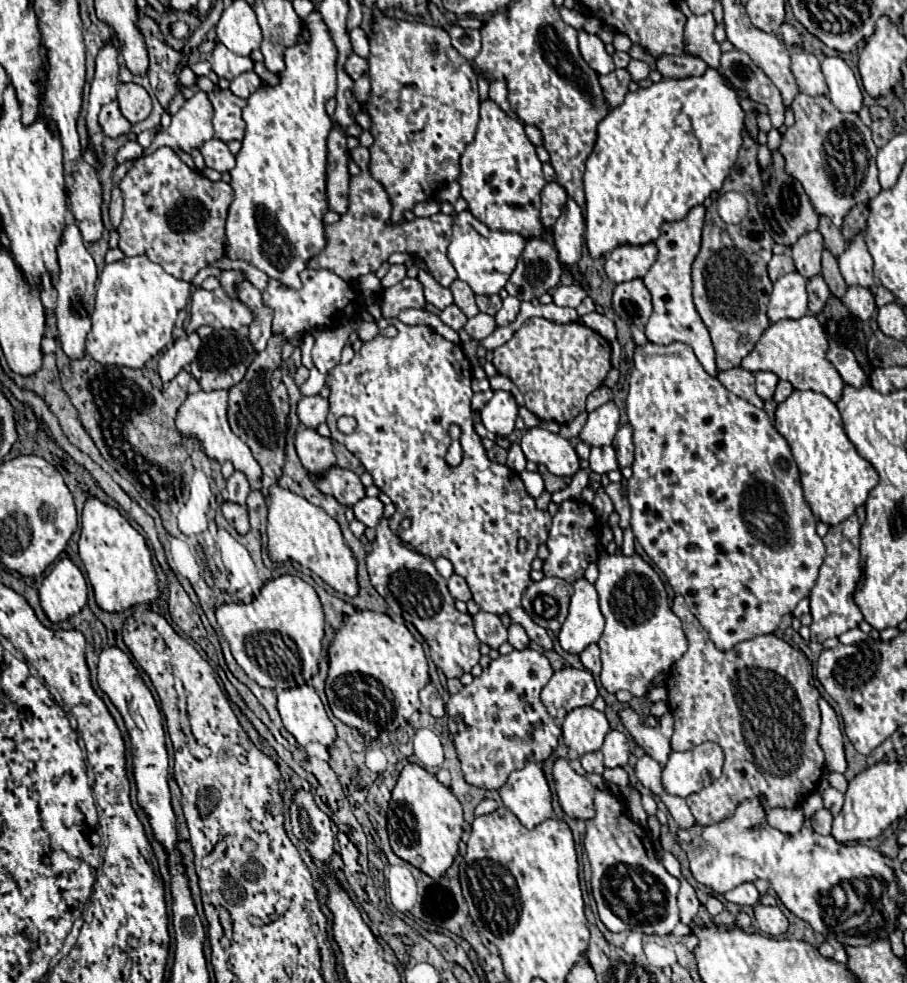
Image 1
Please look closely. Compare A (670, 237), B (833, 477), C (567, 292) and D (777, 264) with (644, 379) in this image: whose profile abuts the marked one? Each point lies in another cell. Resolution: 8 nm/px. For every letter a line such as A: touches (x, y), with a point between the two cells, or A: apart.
A: touches (692, 350)
B: touches (798, 471)
C: apart
D: apart

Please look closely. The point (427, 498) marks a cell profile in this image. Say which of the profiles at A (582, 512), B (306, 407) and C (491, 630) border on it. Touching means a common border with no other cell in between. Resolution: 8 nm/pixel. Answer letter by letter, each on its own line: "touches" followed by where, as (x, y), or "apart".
A: touches (549, 530)
B: touches (328, 409)
C: touches (490, 612)

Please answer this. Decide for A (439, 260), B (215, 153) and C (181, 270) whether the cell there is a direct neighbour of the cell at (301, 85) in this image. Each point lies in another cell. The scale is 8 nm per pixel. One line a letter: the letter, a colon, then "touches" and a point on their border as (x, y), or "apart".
A: touches (321, 250)
B: touches (235, 163)
C: touches (225, 231)

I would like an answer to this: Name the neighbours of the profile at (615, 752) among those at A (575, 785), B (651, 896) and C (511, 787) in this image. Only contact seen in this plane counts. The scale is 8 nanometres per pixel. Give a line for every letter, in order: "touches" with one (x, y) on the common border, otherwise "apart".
A: apart
B: apart
C: apart

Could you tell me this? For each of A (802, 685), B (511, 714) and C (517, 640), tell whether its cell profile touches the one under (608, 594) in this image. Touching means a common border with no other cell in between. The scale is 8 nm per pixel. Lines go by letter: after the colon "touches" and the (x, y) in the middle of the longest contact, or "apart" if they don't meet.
A: touches (682, 630)
B: apart
C: apart

